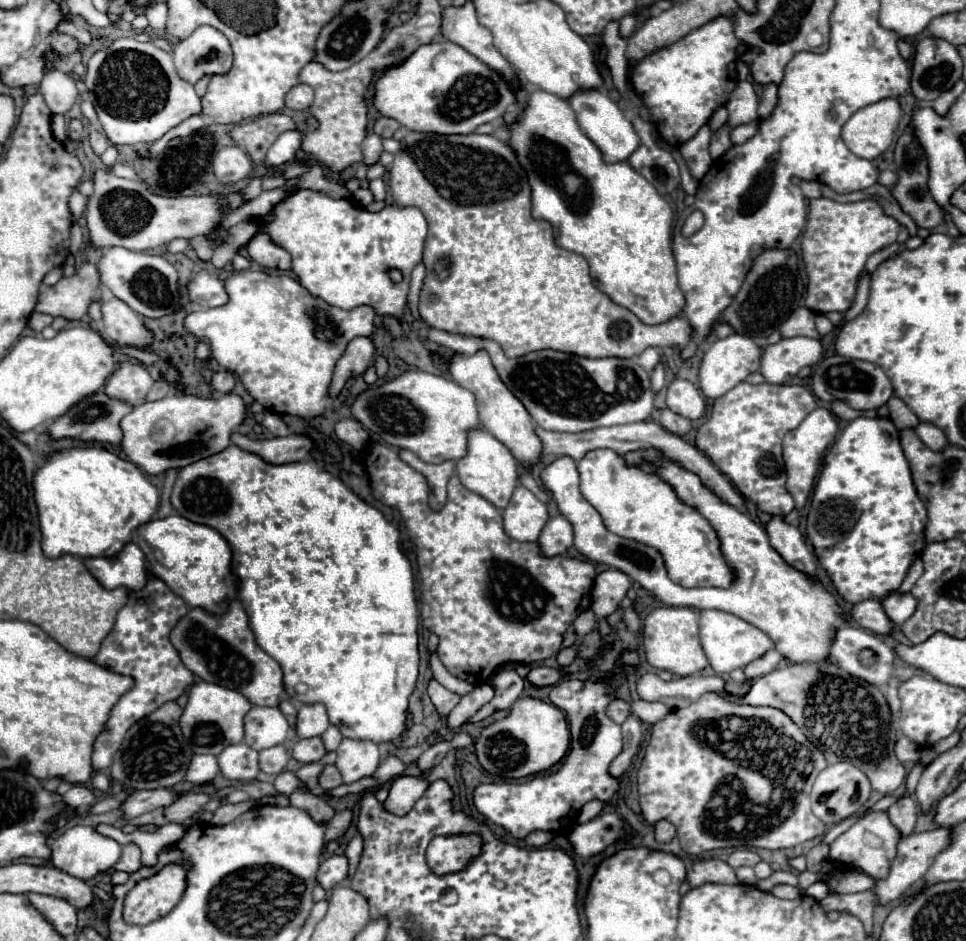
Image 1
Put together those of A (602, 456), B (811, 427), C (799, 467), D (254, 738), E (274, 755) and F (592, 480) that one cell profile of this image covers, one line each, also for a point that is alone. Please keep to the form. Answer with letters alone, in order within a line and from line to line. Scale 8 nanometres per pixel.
A F
B C
D
E

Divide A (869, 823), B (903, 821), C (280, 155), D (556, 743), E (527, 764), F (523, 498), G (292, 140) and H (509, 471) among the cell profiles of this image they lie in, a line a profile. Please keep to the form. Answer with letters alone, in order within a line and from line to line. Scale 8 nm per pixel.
A
B
C G
D E
F
H

